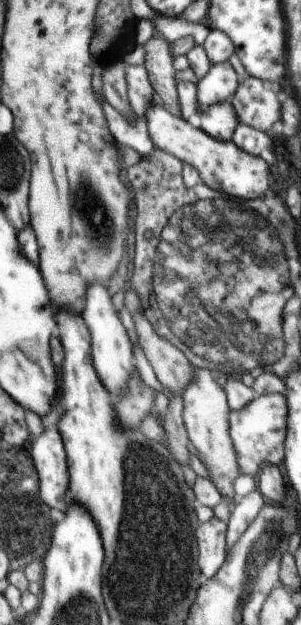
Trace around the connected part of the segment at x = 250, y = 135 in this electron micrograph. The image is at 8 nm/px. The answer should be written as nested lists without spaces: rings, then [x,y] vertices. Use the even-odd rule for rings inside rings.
[[[238,123],[231,136],[232,142],[237,145],[239,149],[250,153],[255,157],[262,157],[266,164],[275,166],[276,160],[272,156],[272,136],[252,128],[248,125]]]

